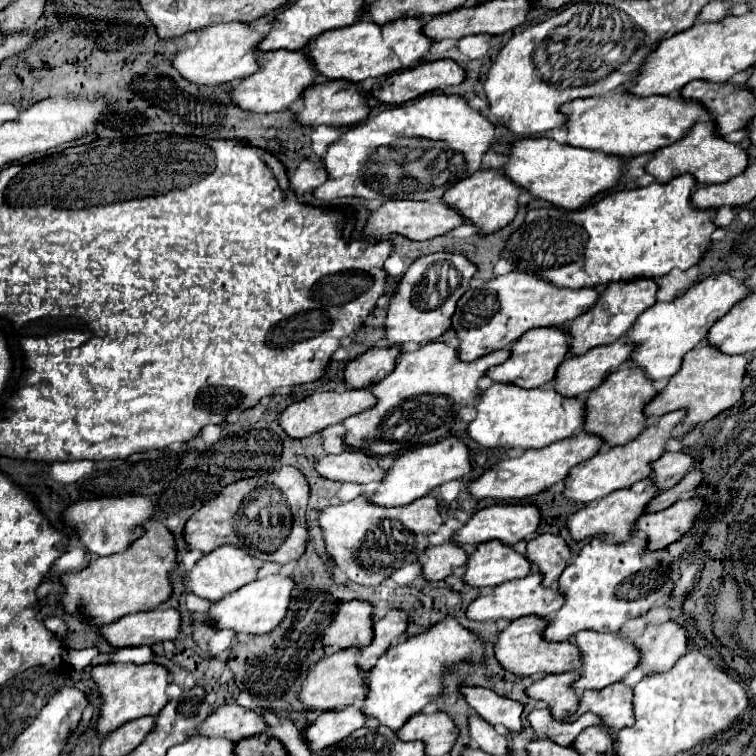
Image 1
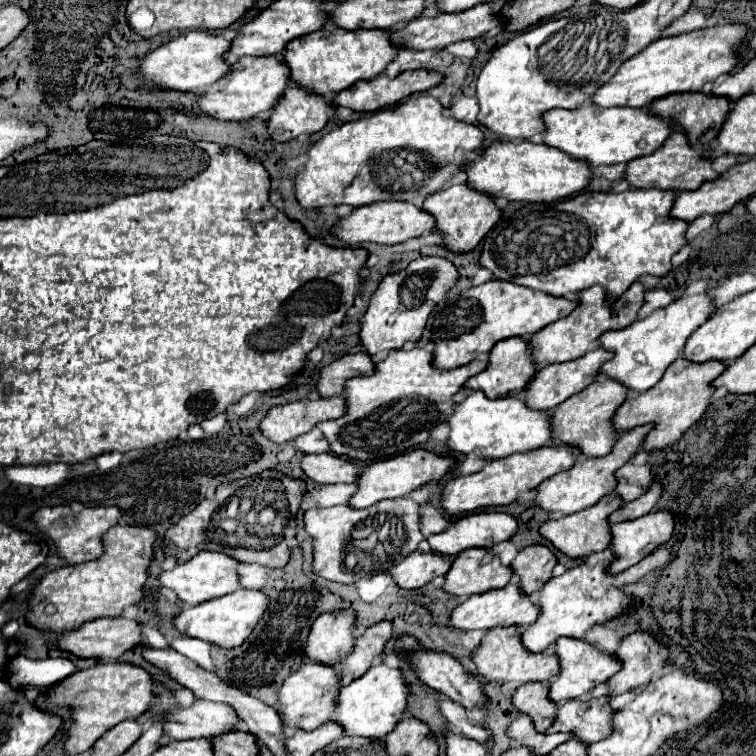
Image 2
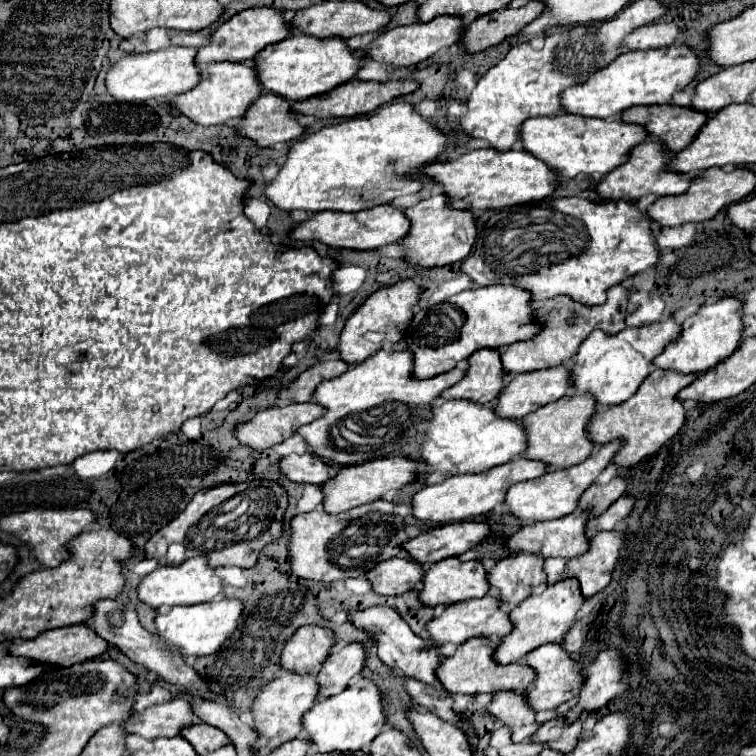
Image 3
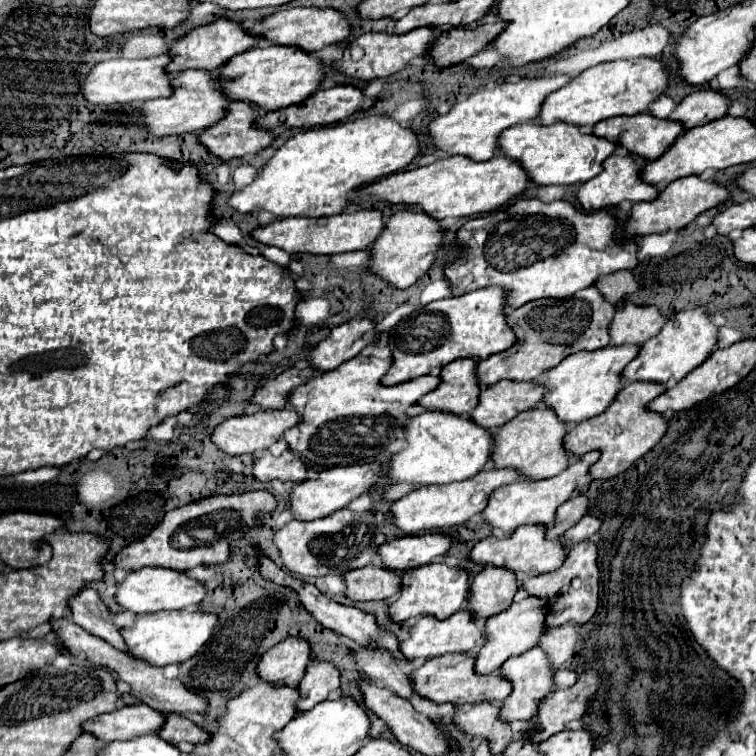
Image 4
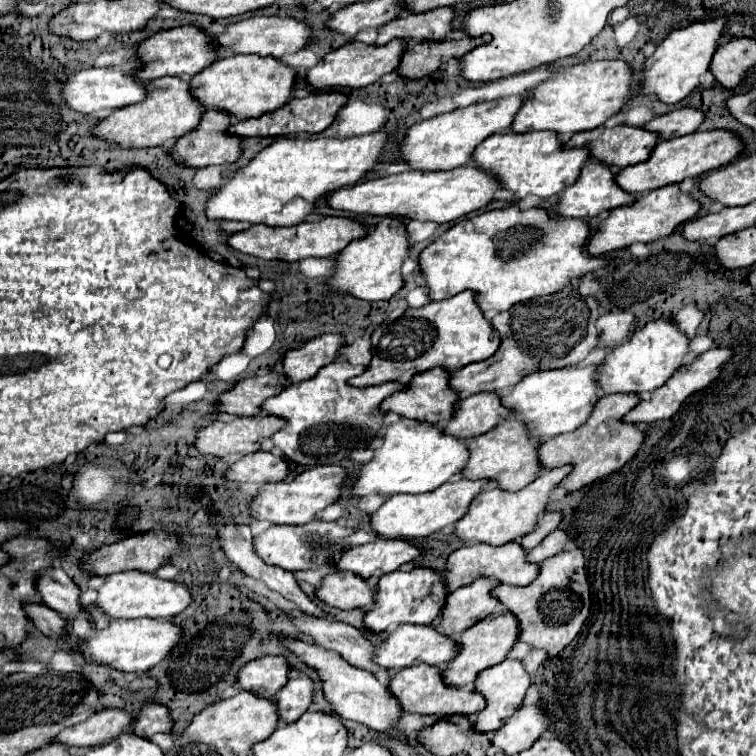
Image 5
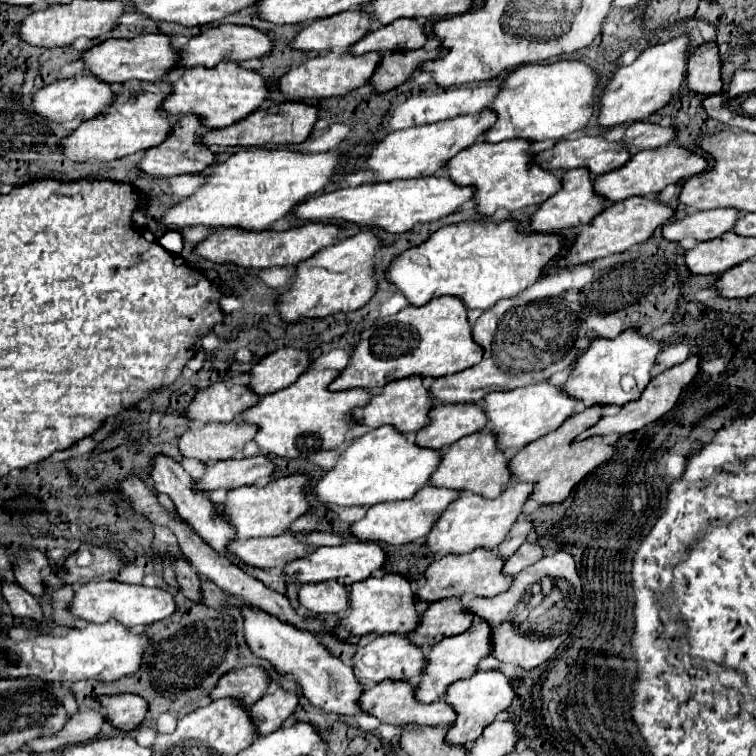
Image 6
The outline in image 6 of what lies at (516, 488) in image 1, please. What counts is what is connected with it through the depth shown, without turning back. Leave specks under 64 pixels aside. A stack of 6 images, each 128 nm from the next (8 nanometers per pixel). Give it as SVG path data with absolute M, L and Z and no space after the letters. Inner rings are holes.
M432 484L424 486L414 498L410 500L396 500L392 504L376 504L376 508L368 508L366 516L350 526L350 532L366 542L388 542L388 544L408 544L416 538L426 536L436 524L436 516L440 516L442 508L448 508L452 500L456 500L460 492L450 488L436 488Z

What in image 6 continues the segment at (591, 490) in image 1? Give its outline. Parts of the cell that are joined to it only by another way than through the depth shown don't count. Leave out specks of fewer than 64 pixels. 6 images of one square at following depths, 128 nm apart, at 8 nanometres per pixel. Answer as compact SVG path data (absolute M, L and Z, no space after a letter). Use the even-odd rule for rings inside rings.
M516 482L510 484L504 494L494 500L484 500L484 496L476 496L474 492L464 492L456 502L452 502L434 528L428 534L428 546L434 554L466 554L474 548L494 550L502 544L504 536L508 536L512 524L522 514L524 502L532 496L532 484Z

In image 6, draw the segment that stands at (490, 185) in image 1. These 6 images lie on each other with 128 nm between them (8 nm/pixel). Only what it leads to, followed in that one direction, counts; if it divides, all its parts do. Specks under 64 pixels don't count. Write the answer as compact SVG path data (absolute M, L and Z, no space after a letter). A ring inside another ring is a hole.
M364 230L300 262L296 266L296 276L290 290L278 298L280 316L286 322L296 322L298 318L322 318L340 310L350 312L366 306L378 290L374 258L380 248L382 240L372 230Z

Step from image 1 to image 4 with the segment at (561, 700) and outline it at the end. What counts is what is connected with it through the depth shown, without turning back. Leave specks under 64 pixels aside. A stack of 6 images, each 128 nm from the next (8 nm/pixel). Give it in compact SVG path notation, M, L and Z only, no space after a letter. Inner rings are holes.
M464 704L458 706L458 714L454 722L466 730L470 736L484 736L490 742L490 750L502 752L518 732L512 730L512 724L504 724L500 720L500 704Z

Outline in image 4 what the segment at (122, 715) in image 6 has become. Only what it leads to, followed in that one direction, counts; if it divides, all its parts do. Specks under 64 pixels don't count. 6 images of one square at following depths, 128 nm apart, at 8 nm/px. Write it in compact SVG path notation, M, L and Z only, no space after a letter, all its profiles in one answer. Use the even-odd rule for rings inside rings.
M168 714L164 728L160 730L160 736L172 744L180 744L180 742L190 742L190 744L204 744L204 740L208 740L210 732L202 730L200 726L196 726L192 720L178 716L178 714Z

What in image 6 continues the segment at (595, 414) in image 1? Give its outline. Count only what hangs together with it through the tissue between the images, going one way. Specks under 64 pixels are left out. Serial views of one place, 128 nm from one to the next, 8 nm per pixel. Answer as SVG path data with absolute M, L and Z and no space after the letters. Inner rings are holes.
M484 428L482 432L474 432L470 436L464 436L462 440L448 446L446 452L442 454L440 468L432 474L430 482L434 486L470 490L470 492L482 494L486 498L496 498L512 482L512 470L506 468L508 458L510 456L506 452L500 452L500 448L496 448L496 436L492 436L492 432L488 432Z

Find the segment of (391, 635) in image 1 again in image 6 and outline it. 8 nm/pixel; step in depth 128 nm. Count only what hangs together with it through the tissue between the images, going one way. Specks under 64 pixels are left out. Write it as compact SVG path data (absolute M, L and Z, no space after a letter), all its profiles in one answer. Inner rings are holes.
M276 688L274 694L266 694L264 698L260 698L258 704L250 708L250 712L260 734L268 734L278 730L284 724L284 720L288 720L296 712L296 708L298 694L284 688Z

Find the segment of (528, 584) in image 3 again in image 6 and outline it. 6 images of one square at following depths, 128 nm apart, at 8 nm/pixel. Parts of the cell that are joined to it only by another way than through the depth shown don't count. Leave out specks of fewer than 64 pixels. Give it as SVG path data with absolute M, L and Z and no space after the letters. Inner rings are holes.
M446 598L432 602L424 616L420 618L418 628L414 630L412 642L418 646L434 646L442 638L456 636L470 628L474 622L472 612L464 612L464 606L458 598Z

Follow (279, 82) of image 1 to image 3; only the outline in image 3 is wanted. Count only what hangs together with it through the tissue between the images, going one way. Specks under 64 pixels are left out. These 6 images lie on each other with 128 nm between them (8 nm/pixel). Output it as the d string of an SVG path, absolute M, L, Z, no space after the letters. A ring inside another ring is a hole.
M212 62L202 66L202 82L190 92L172 98L170 104L172 114L186 114L190 120L202 126L216 126L244 116L248 104L252 104L252 100L258 100L262 94L264 88L260 84L254 62Z

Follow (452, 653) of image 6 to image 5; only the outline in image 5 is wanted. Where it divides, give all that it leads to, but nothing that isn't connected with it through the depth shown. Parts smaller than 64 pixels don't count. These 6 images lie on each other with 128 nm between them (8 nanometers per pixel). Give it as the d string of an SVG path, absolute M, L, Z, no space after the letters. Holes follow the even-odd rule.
M498 610L492 616L476 622L472 628L468 628L462 638L458 640L458 644L462 646L460 654L450 662L450 668L444 670L444 680L450 686L456 688L472 688L472 684L476 682L476 676L490 666L496 666L500 662L506 660L508 652L518 644L520 638L520 624L516 620L516 616L512 616L512 612L508 610Z

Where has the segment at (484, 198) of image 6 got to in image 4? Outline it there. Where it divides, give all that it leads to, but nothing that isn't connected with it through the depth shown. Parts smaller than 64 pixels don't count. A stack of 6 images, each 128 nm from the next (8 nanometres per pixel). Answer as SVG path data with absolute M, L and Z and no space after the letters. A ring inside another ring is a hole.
M526 122L526 124L512 126L500 134L500 152L504 152L512 160L522 160L522 166L528 170L530 180L540 186L548 186L548 184L566 184L568 186L568 184L576 184L576 182L588 182L590 178L594 178L602 172L604 160L608 156L612 156L616 148L618 148L618 144L604 140L604 138L598 138L592 132L582 132L580 126L572 128L572 124L542 126L542 124Z

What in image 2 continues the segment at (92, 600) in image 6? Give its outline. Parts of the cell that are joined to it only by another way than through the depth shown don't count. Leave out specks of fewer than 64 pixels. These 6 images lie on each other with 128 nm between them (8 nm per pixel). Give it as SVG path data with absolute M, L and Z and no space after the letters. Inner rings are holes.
M200 552L198 556L194 556L188 562L178 564L174 570L166 570L160 574L160 586L170 588L178 594L178 598L184 604L202 604L204 600L212 600L212 598L220 598L228 592L234 592L240 588L240 576L238 576L238 566L240 560L232 560L228 554L224 552Z

